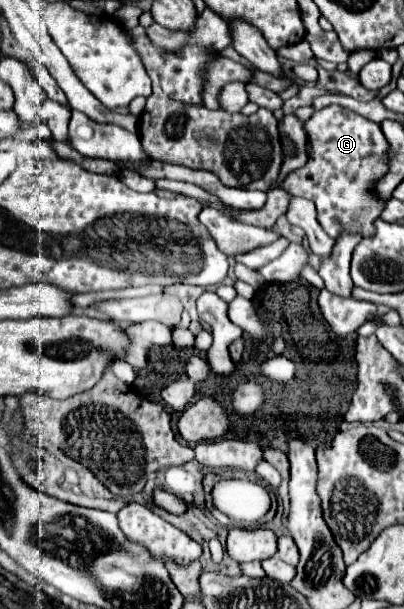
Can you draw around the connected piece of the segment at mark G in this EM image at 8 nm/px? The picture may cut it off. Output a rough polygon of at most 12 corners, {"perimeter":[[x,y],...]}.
{"perimeter":[[331,104],[303,128],[309,160],[279,188],[321,228],[373,234],[387,170],[379,124]]}

